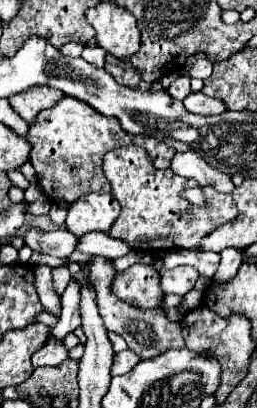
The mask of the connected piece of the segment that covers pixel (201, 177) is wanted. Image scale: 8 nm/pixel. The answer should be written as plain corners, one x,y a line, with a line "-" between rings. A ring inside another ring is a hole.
177,152
171,160
171,170
183,178
193,178
199,182
199,186
213,186
217,192
231,194
233,182
227,174
211,168
203,158
199,158
197,152

